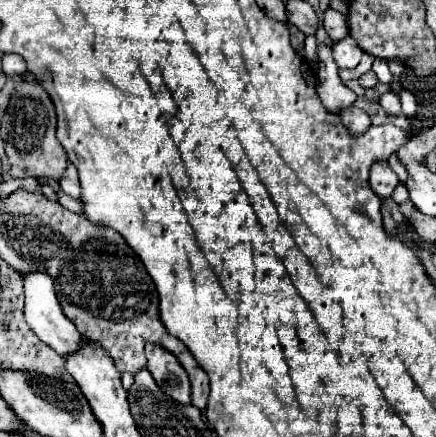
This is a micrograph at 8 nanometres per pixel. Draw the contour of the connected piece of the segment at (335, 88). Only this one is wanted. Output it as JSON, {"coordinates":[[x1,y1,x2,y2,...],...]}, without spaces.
{"coordinates":[[319,47,319,65,317,65,317,93,323,103,323,107,333,113,341,115,341,109,347,109,355,103,357,95,343,85,343,81,337,75,337,65,331,57,329,47]]}

